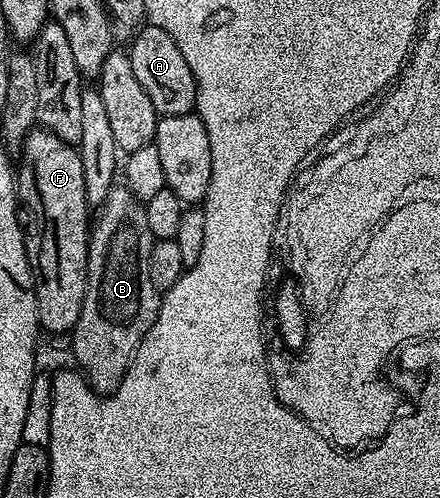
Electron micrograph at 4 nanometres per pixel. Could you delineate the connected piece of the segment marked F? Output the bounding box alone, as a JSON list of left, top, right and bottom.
[19,128,91,336]

